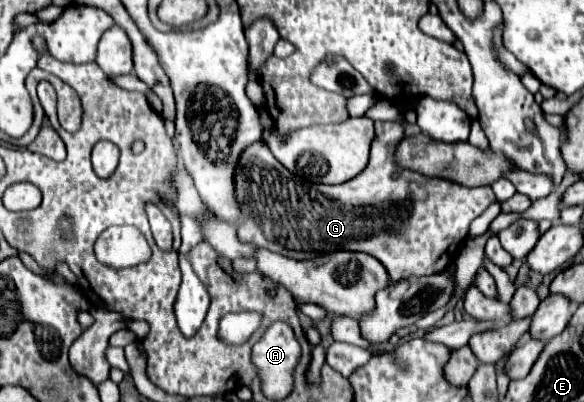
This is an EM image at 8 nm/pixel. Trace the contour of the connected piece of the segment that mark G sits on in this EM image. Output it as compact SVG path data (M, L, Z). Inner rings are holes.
M376 122L374 126L376 138L366 170L338 186L302 182L272 156L264 140L248 146L236 168L236 196L242 206L240 242L294 260L318 258L336 250L366 252L384 264L392 282L442 272L468 236L470 222L496 196L492 188L476 190L396 166L394 150L404 138L404 128L398 122Z

